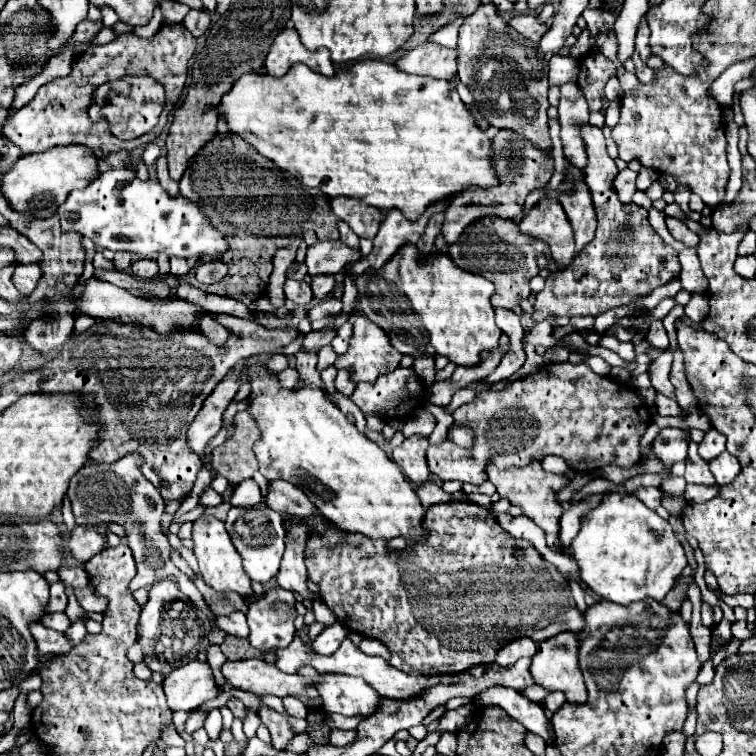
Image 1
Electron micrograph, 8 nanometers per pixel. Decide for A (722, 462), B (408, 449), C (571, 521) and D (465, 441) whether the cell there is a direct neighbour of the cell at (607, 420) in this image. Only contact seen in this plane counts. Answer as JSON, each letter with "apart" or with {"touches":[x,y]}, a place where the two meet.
{"A":"apart","B":{"touches":[427,462]},"C":"apart","D":{"touches":[456,443]}}

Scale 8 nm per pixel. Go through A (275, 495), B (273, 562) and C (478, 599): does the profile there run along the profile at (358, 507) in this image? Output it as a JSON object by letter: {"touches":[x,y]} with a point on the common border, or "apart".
{"A":{"touches":[301,489]},"B":"apart","C":{"touches":[349,534]}}

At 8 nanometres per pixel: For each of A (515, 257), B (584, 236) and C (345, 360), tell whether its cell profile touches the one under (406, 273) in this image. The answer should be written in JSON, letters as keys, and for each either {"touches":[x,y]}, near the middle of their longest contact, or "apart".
{"A":{"touches":[476,274]},"B":"apart","C":{"touches":[383,331]}}

